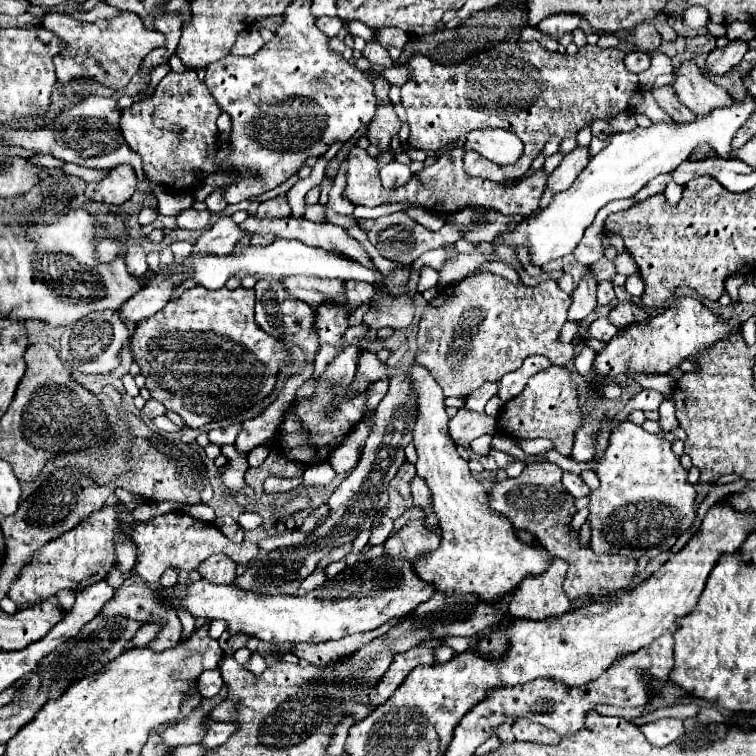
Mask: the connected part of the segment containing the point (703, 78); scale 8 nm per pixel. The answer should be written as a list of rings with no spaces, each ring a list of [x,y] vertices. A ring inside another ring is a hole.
[[[686,61],[678,69],[674,69],[674,93],[680,103],[690,107],[696,115],[708,115],[714,109],[728,107],[734,103],[734,97],[724,89],[714,85],[704,71],[692,63]]]

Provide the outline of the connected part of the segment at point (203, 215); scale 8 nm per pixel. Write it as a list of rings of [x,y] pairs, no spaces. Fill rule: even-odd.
[[[186,209],[180,215],[176,215],[176,225],[180,229],[206,229],[210,219],[210,211],[196,211],[196,209]]]

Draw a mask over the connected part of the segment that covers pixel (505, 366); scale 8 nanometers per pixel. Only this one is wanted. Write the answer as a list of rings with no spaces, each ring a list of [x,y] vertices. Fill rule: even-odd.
[[[482,273],[464,279],[462,283],[448,285],[436,299],[426,303],[418,329],[416,361],[432,371],[446,397],[468,397],[486,381],[500,381],[506,373],[516,371],[530,355],[544,355],[554,365],[566,365],[574,357],[574,347],[562,345],[558,333],[566,323],[568,303],[572,303],[570,295],[566,295],[556,281],[544,281],[538,287],[524,287],[522,283],[510,283],[500,275]]]

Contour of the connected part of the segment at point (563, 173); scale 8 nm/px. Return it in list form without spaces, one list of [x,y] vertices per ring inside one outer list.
[[[576,147],[570,155],[566,155],[562,159],[562,163],[554,169],[554,173],[546,181],[546,189],[540,197],[538,211],[546,209],[558,191],[566,191],[574,183],[574,179],[580,175],[580,171],[588,165],[588,159],[590,159],[588,147]]]

